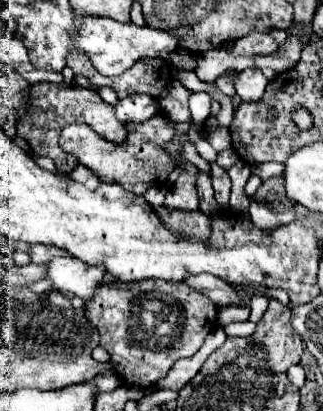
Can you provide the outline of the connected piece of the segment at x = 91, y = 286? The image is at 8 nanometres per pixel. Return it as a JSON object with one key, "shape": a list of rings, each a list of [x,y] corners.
{"shape":[[[53,257],[47,263],[47,279],[53,283],[57,291],[69,291],[87,301],[95,291],[95,285],[103,279],[103,269],[95,269],[93,265],[83,265],[83,261],[75,257]]]}

